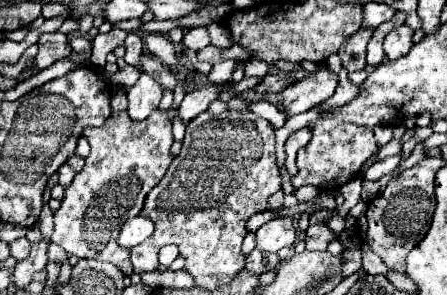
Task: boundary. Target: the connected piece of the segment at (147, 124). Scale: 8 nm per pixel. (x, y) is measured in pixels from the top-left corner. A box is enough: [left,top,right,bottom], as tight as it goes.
[51,111,173,275]

